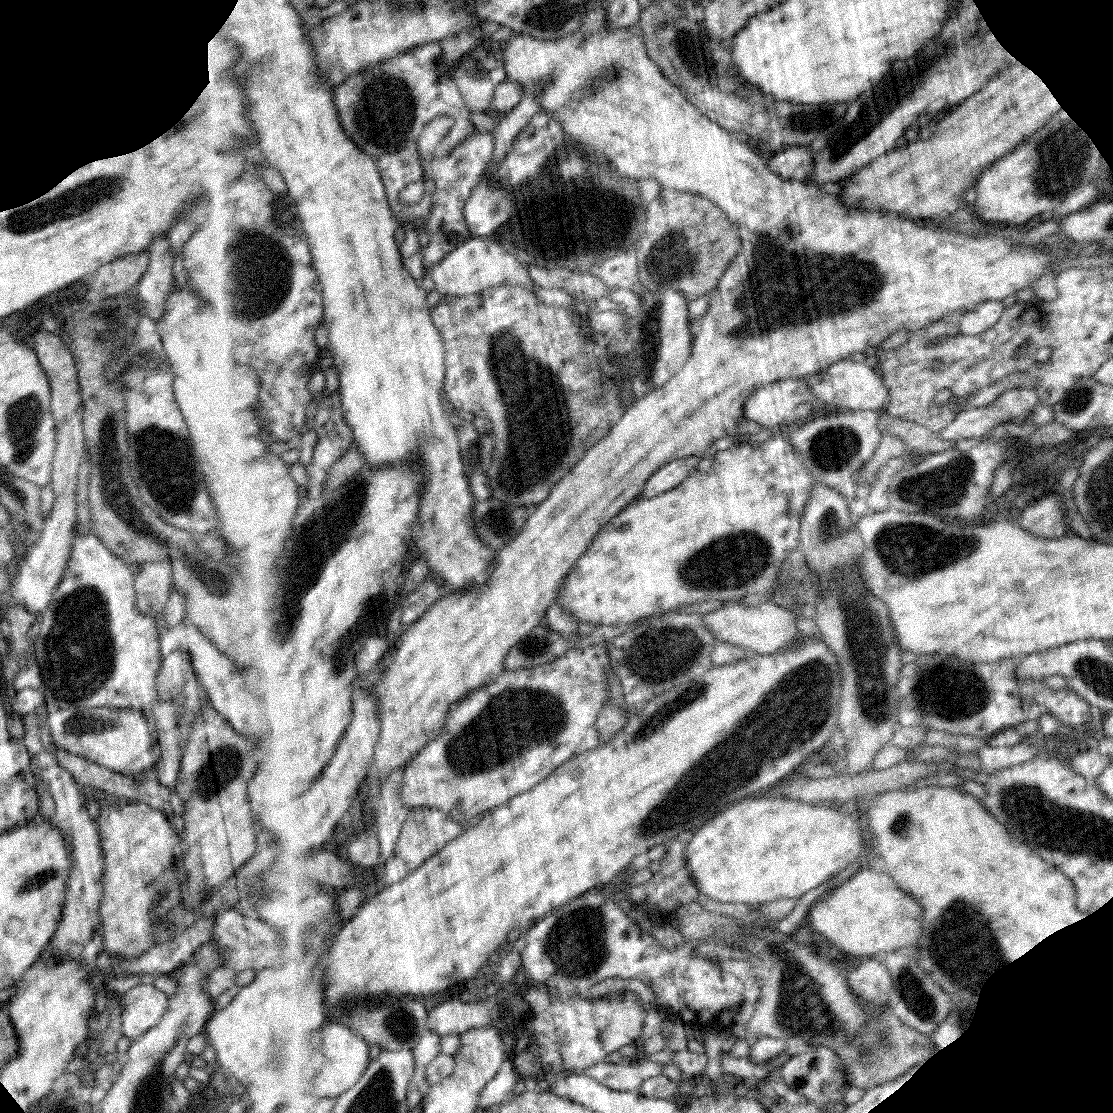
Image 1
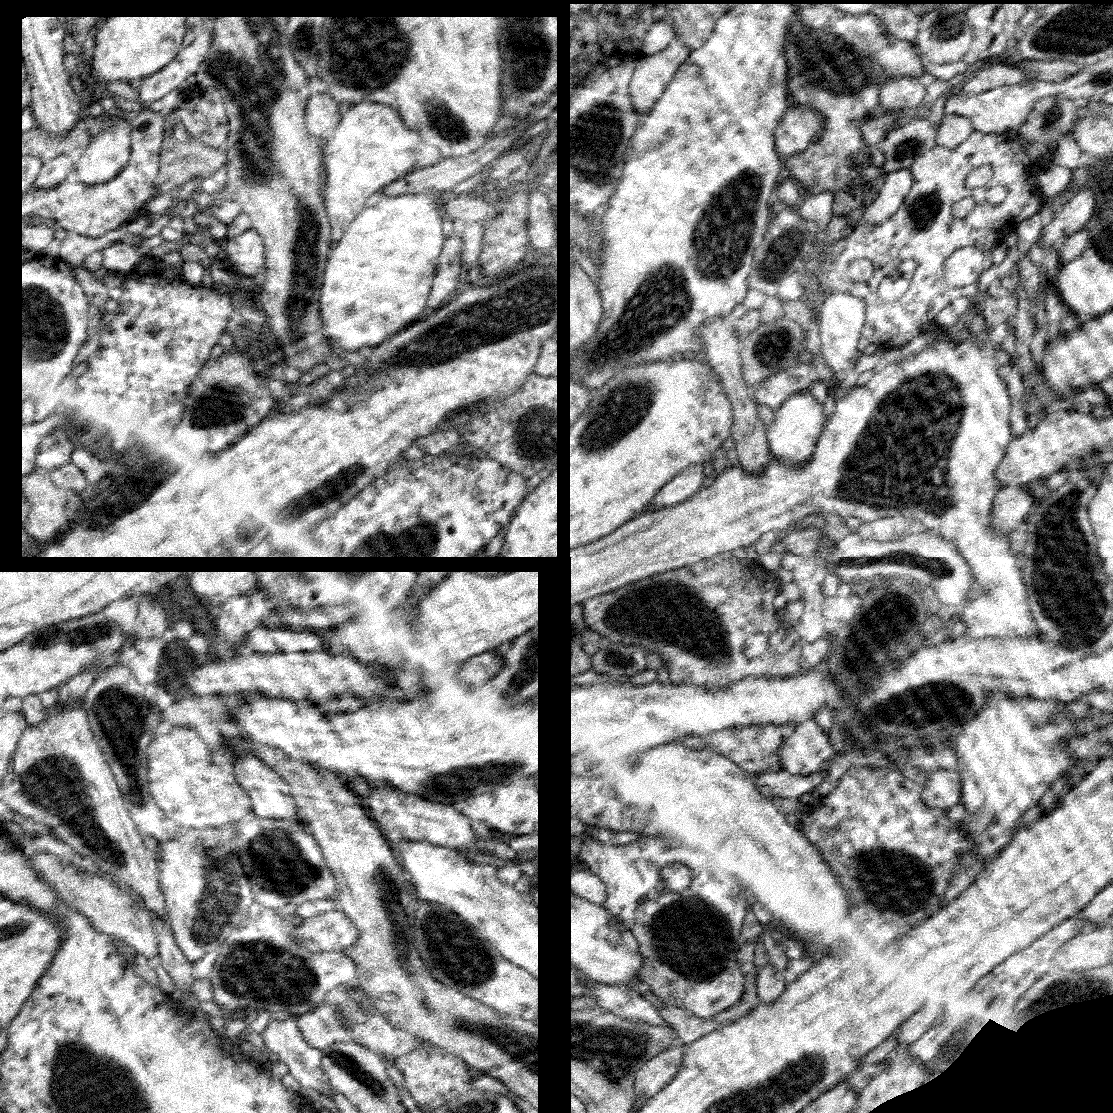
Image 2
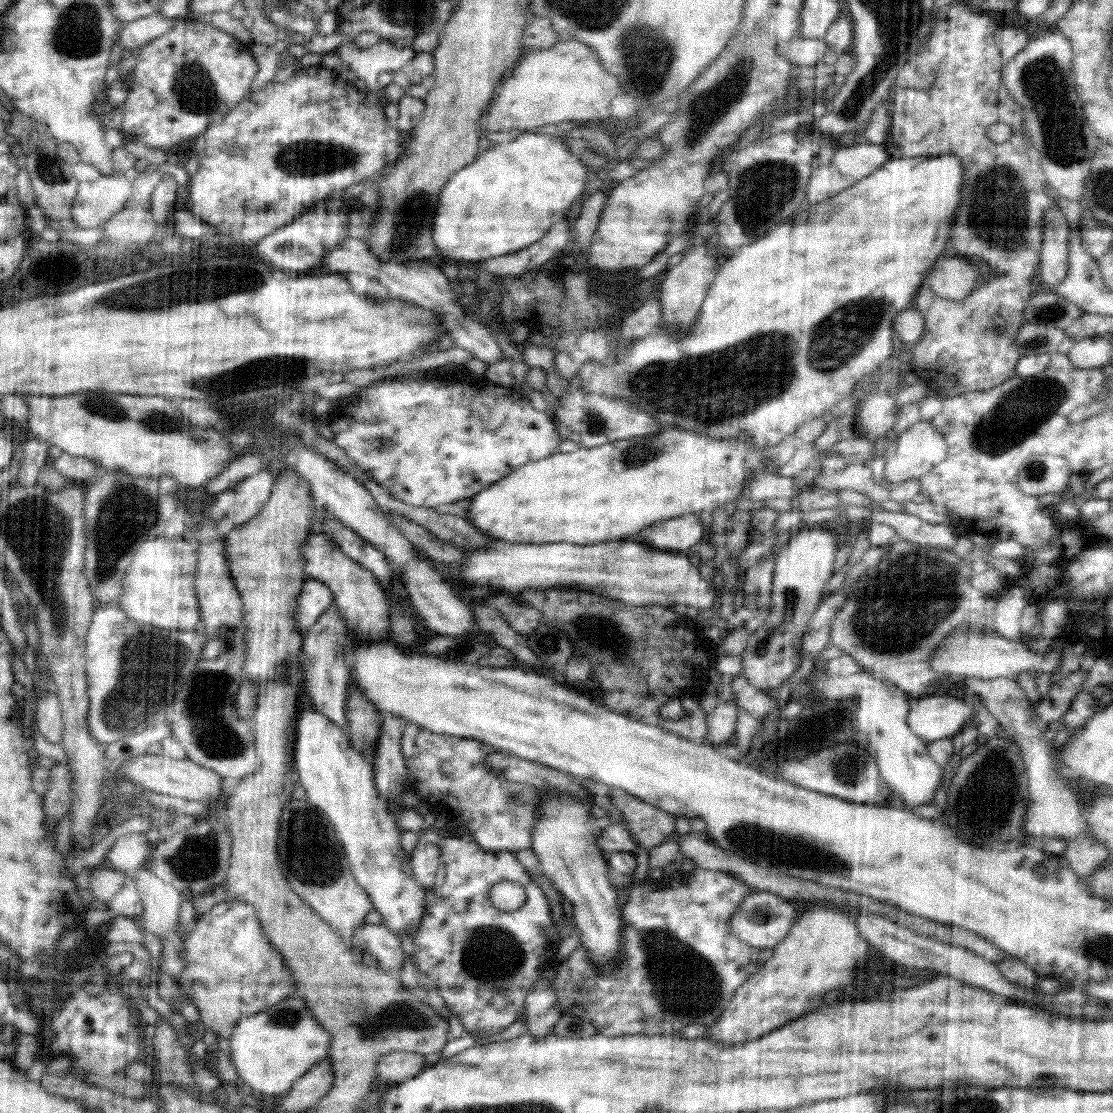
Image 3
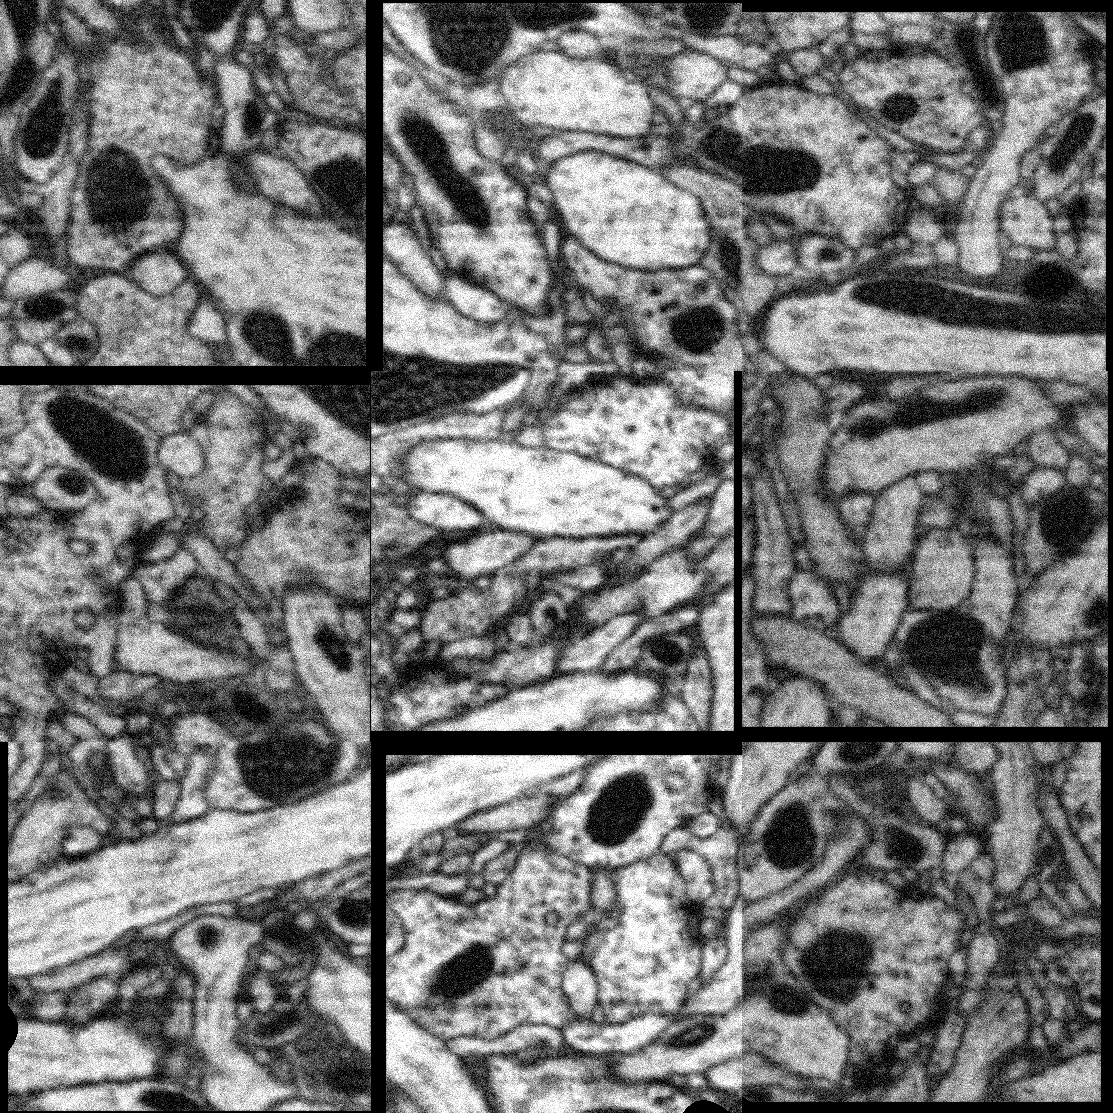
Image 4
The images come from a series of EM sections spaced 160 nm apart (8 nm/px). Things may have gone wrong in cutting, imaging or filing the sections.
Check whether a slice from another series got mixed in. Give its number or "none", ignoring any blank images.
none

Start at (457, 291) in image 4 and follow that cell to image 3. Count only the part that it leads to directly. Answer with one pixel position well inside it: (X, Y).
(646, 317)

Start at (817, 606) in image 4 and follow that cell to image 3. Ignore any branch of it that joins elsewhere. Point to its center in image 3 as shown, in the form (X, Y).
(314, 598)

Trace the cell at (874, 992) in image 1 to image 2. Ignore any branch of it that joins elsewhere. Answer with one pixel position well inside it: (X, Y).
(321, 113)

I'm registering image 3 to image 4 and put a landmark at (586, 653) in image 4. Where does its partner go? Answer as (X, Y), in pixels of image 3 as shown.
(518, 664)

